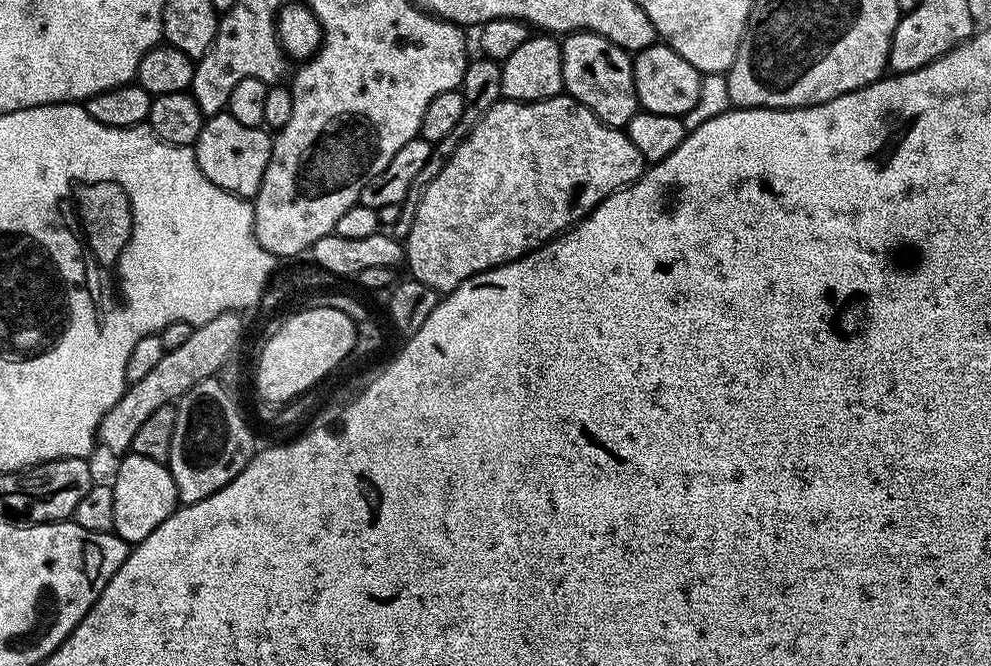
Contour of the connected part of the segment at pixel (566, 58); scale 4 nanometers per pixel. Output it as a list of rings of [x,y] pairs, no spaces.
[[[574,32],[563,37],[562,78],[564,92],[586,106],[606,126],[623,129],[638,111],[632,73],[632,56],[614,42],[593,32]]]

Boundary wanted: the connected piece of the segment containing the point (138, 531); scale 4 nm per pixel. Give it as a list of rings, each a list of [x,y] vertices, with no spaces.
[[[128,454],[116,468],[116,480],[111,481],[114,490],[114,526],[112,531],[121,536],[129,546],[142,543],[178,507],[176,483],[167,464],[154,462],[154,458],[142,458]]]

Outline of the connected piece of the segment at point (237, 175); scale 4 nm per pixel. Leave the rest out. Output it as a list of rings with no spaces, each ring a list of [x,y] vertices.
[[[220,110],[203,121],[194,145],[196,161],[202,174],[206,174],[214,186],[222,186],[222,190],[235,196],[254,198],[260,192],[262,178],[270,162],[272,141],[273,137],[263,127],[242,126],[238,118]]]

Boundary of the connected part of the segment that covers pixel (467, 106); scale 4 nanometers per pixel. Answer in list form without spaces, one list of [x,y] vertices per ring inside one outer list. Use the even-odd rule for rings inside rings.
[[[476,58],[469,59],[468,65],[466,66],[466,74],[460,83],[459,91],[464,93],[462,122],[458,122],[458,126],[454,126],[454,130],[450,130],[450,134],[446,134],[446,138],[442,138],[434,145],[432,157],[426,162],[426,166],[422,166],[421,172],[415,176],[414,186],[410,186],[406,198],[400,204],[398,222],[394,222],[390,226],[391,235],[397,238],[407,238],[410,234],[410,230],[414,226],[414,217],[418,215],[418,206],[422,203],[422,194],[426,194],[426,186],[430,186],[430,182],[434,182],[434,178],[438,178],[438,174],[443,170],[444,164],[448,161],[448,157],[454,154],[454,150],[458,150],[458,146],[472,133],[474,126],[478,126],[480,119],[482,119],[494,105],[500,103],[502,99],[501,61],[487,58],[479,59],[480,60],[476,60]]]

